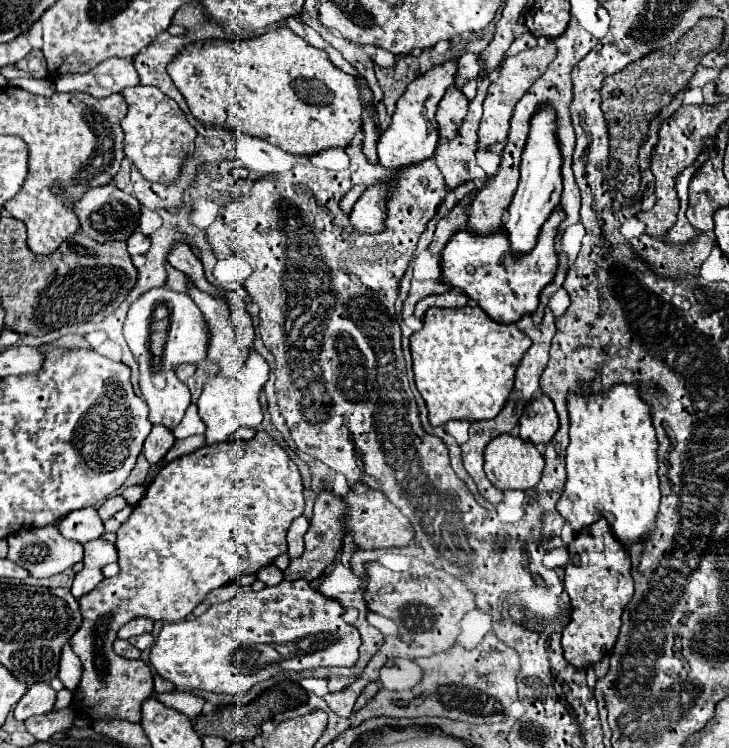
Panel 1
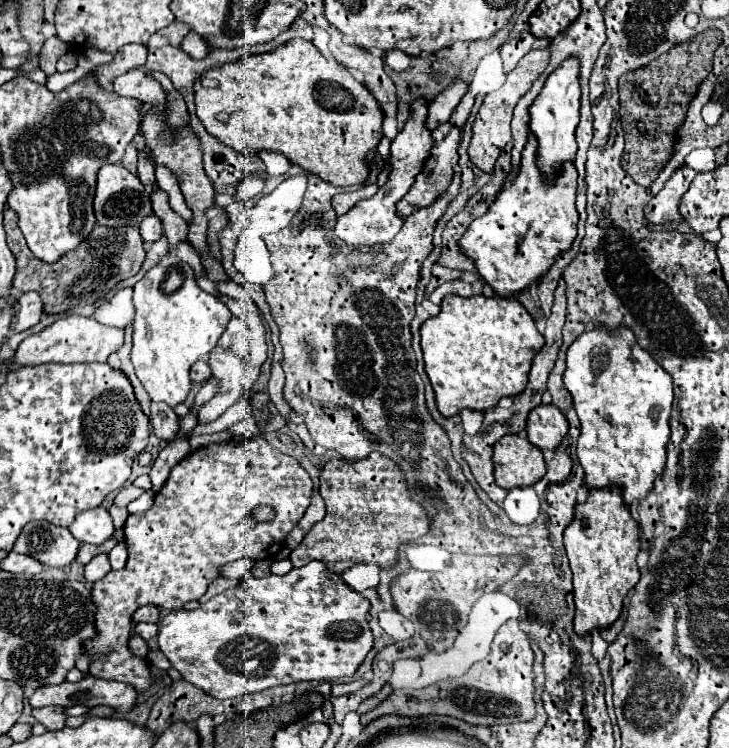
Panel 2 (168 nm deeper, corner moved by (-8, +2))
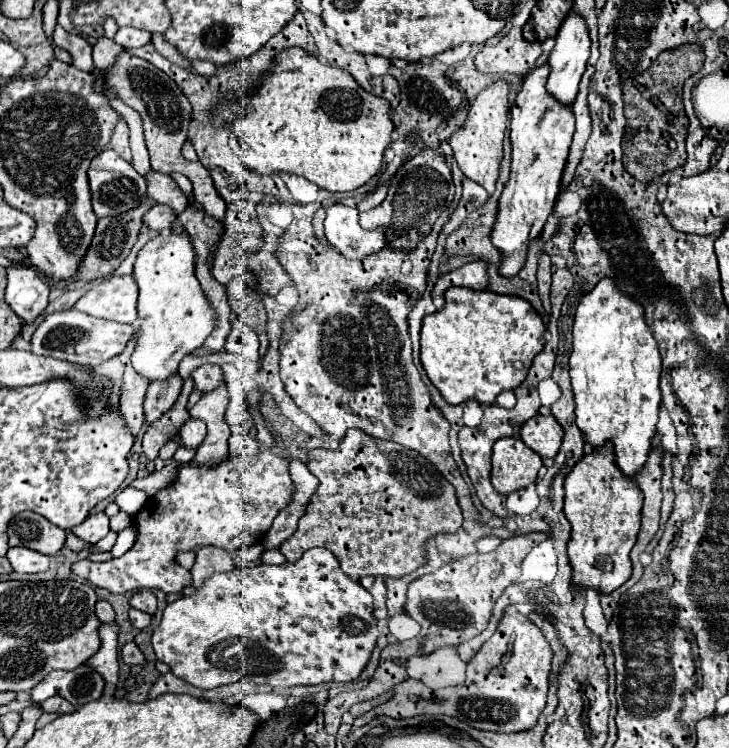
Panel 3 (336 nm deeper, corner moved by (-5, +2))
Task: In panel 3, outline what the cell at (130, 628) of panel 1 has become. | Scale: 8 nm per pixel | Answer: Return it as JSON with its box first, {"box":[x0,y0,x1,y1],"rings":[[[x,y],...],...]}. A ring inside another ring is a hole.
{"box":[129,590,157,614],"rings":[[[149,590],[135,592],[135,594],[131,596],[129,604],[131,604],[133,608],[145,610],[147,614],[155,614],[155,610],[157,610],[157,598],[155,598],[155,594],[153,594],[153,592],[149,592]]]}

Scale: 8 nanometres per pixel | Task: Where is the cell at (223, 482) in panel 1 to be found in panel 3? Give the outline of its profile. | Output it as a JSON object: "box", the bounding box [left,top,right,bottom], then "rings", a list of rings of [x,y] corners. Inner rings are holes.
{"box":[71,450,293,594],"rings":[[[261,450],[253,458],[227,458],[215,468],[195,466],[195,464],[183,464],[181,472],[177,474],[175,482],[161,490],[159,494],[151,496],[147,504],[137,514],[137,526],[139,536],[129,552],[125,552],[121,558],[109,560],[109,562],[91,562],[91,560],[79,560],[71,566],[71,572],[99,588],[107,588],[113,594],[121,592],[137,592],[137,590],[163,590],[165,594],[179,594],[187,584],[191,584],[191,572],[185,572],[183,566],[175,564],[177,552],[185,550],[197,550],[199,546],[219,546],[235,554],[245,544],[257,544],[263,540],[265,530],[273,524],[273,518],[287,506],[291,494],[293,494],[293,480],[289,476],[289,462],[273,454],[269,450]]]}

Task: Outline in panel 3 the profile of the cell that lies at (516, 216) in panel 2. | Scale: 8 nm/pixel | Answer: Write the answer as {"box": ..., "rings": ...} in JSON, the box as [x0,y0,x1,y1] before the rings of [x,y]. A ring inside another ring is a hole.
{"box":[491,64,575,276],"rings":[[[549,64],[531,70],[523,78],[521,90],[511,106],[511,178],[499,198],[499,212],[491,232],[493,244],[503,252],[501,276],[515,276],[523,268],[529,242],[541,234],[547,218],[551,216],[575,132],[573,110],[571,106],[565,110],[565,106],[557,106],[557,102],[549,98],[549,92],[545,90],[547,76]]]}

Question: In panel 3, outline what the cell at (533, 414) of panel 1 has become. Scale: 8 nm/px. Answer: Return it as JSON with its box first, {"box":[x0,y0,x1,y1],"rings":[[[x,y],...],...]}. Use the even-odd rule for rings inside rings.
{"box":[521,414,563,458],"rings":[[[537,414],[521,426],[521,440],[541,458],[555,458],[563,442],[563,428],[553,416]]]}

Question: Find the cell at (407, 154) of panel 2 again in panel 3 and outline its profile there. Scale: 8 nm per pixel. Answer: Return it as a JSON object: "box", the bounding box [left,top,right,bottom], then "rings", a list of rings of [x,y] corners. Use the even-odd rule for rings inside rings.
{"box":[325,204,385,260],"rings":[[[343,204],[327,208],[325,236],[345,258],[363,260],[385,246],[383,228],[363,230],[359,226],[359,210]]]}

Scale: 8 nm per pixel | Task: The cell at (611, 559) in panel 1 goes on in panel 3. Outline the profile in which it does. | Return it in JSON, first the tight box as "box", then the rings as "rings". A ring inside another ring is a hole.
{"box":[565,450,643,594],"rings":[[[593,450],[591,454],[583,454],[581,462],[577,462],[573,466],[573,470],[565,476],[565,514],[567,520],[571,522],[571,540],[569,540],[569,560],[573,566],[573,584],[575,586],[583,586],[583,588],[597,588],[599,592],[611,594],[613,590],[617,590],[623,582],[629,580],[631,576],[631,558],[629,552],[637,542],[637,534],[639,534],[639,522],[641,522],[641,508],[643,508],[643,492],[639,490],[637,482],[633,478],[625,478],[625,474],[621,474],[621,470],[617,470],[617,466],[613,466],[613,450]]]}

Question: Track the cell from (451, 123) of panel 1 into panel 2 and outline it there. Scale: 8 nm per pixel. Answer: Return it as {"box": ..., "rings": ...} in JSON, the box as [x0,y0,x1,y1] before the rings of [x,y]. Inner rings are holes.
{"box":[398,120,462,218],"rings":[[[450,120],[440,124],[436,130],[432,130],[432,136],[434,136],[434,148],[432,148],[432,156],[426,160],[426,166],[424,166],[424,172],[416,176],[416,182],[412,184],[410,192],[398,202],[398,214],[402,218],[410,216],[414,210],[418,208],[424,208],[428,204],[432,204],[452,182],[452,176],[454,176],[454,166],[458,164],[458,144],[460,144],[460,136],[462,136],[462,130],[456,128]]]}

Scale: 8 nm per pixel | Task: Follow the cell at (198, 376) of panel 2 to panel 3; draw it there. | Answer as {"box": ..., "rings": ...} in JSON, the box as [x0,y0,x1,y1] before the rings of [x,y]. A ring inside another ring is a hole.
{"box":[191,364,225,394],"rings":[[[205,364],[205,366],[199,366],[197,370],[191,372],[191,378],[195,382],[195,388],[203,394],[219,388],[225,384],[225,378],[223,378],[223,370],[221,366],[217,364]]]}

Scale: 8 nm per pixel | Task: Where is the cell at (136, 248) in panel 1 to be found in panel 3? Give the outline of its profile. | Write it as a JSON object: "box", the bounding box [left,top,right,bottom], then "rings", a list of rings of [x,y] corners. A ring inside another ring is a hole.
{"box":[145,204,177,232],"rings":[[[155,204],[147,214],[145,214],[145,224],[157,232],[167,230],[173,226],[173,222],[177,220],[177,214],[171,206],[167,204]]]}

